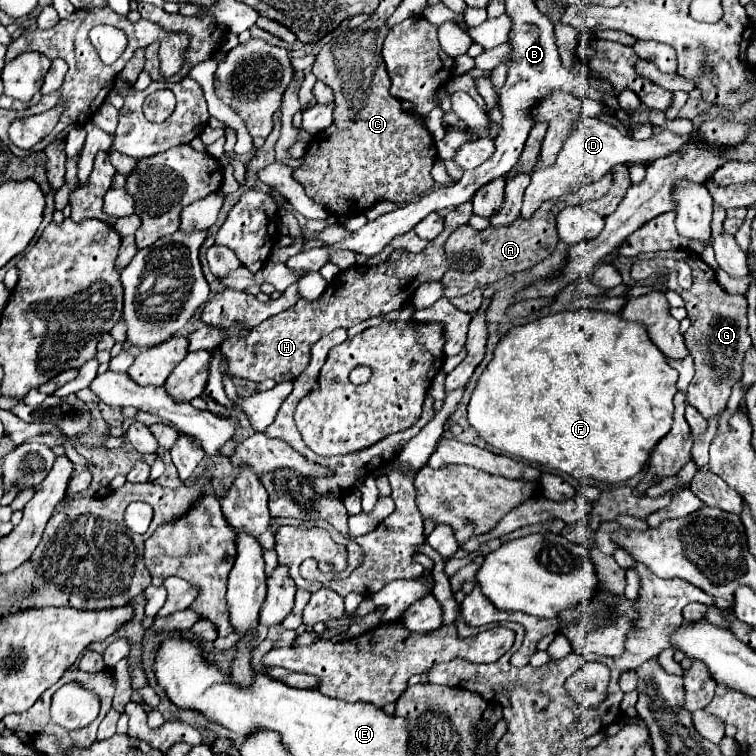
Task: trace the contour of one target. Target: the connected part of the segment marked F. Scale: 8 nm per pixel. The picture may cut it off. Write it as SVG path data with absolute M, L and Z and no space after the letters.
M577 310L577 312L557 312L549 314L541 320L529 322L525 326L513 328L495 348L493 362L485 368L481 374L477 388L473 390L471 402L467 406L469 412L469 424L479 432L479 436L489 442L493 448L499 448L507 454L519 456L523 460L565 472L573 478L593 478L603 484L619 484L641 472L641 468L647 464L653 448L657 442L671 430L673 422L673 396L677 394L675 388L677 382L677 370L669 366L667 358L655 348L655 344L649 340L647 330L639 322L627 322L617 314L611 312L599 312L599 310Z

